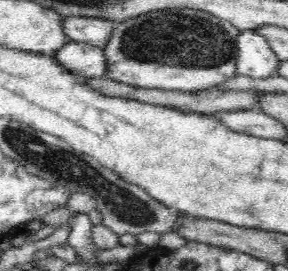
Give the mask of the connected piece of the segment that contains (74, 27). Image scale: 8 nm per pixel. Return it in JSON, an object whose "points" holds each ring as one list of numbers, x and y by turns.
{"points":[[64,16,64,34,72,42,89,43,103,48,116,23,98,17]]}

